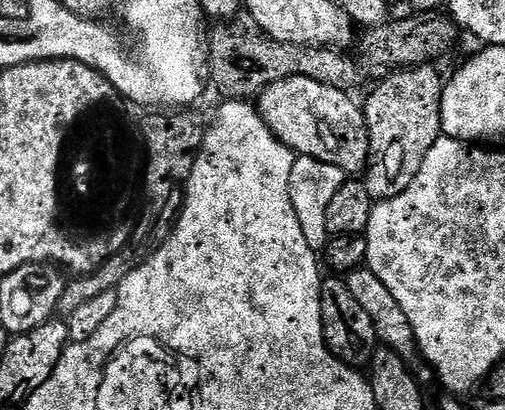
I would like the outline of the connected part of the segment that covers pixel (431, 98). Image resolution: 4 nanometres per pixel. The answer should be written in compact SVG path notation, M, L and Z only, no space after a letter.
M435 65L401 68L388 78L366 102L368 123L368 167L366 185L373 200L393 198L418 176L426 160L426 152L442 137L440 129L440 97L444 82Z

